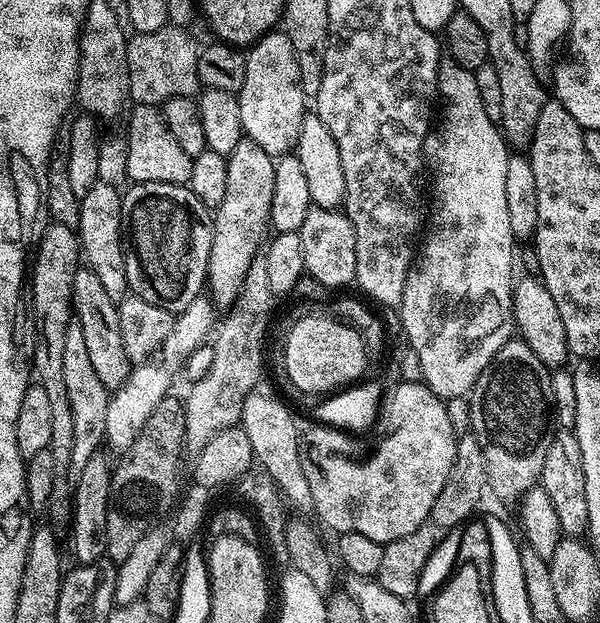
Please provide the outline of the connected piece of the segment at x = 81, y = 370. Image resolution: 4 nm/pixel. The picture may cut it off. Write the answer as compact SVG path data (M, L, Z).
M74 318L64 334L66 337L62 373L66 380L66 397L70 401L70 417L74 419L74 437L70 449L70 461L66 464L67 470L72 470L73 476L82 473L86 463L98 455L105 446L106 440L106 409L110 393L102 381L98 381L98 373L94 373L94 365L86 353L86 340L82 333L82 325Z

